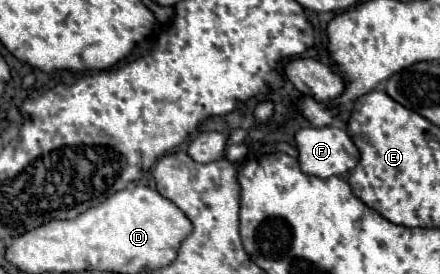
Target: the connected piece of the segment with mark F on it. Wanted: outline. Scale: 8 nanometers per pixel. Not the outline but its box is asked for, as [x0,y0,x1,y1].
[296,127,360,177]

